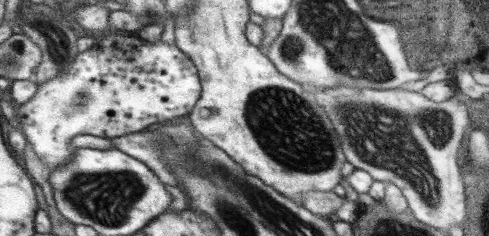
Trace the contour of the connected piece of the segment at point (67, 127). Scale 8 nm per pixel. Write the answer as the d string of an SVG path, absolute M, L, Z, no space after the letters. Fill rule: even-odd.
M133 33L129 36L110 35L103 37L103 39L97 39L97 43L87 51L79 52L73 60L65 62L62 70L60 70L60 74L56 74L53 79L48 80L47 82L38 83L38 91L34 98L29 100L29 102L16 105L17 119L22 124L24 128L23 134L26 136L26 140L31 143L31 146L33 146L34 152L49 166L49 168L54 169L59 165L72 161L72 154L75 153L76 149L70 145L70 142L74 136L88 134L91 136L110 139L139 132L143 130L143 128L147 128L149 124L155 124L156 122L163 122L177 117L185 117L196 108L197 102L200 100L202 93L203 81L200 78L195 63L180 49L180 47L177 47L175 43L163 43L160 39L155 43L151 43L145 39L141 39L137 35L133 35Z

